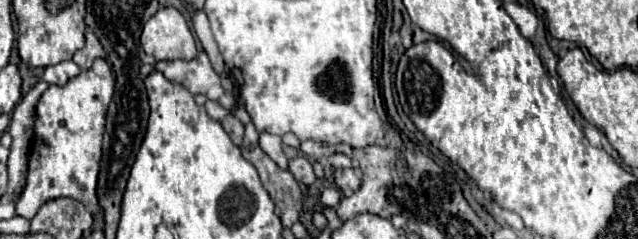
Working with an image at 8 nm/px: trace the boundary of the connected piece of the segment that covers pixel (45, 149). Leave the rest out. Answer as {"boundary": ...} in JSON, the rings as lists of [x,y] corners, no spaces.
{"boundary":[[[104,58],[94,60],[92,68],[70,78],[64,86],[50,86],[36,106],[36,142],[28,158],[26,186],[16,202],[16,214],[32,218],[48,200],[68,196],[80,200],[88,212],[100,212],[96,182],[102,158],[102,136],[106,110],[114,96],[114,72]]]}

